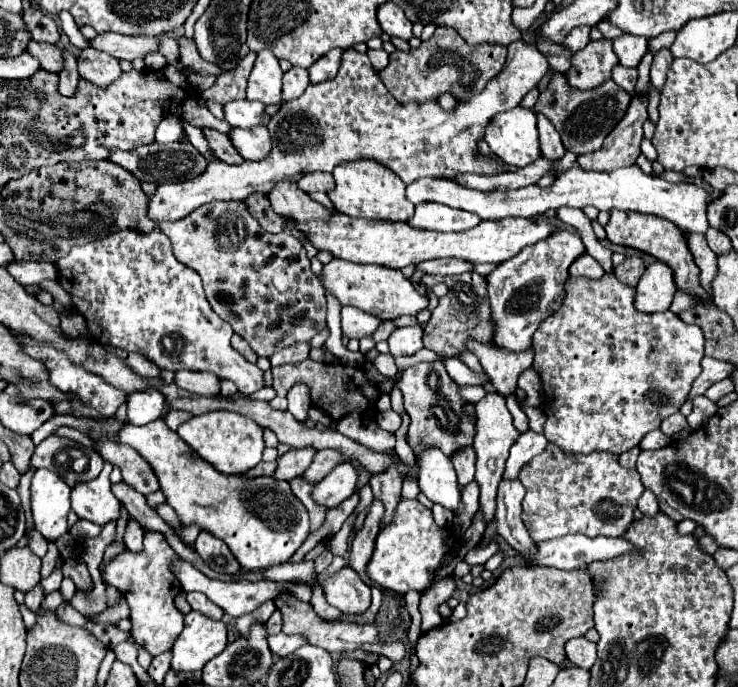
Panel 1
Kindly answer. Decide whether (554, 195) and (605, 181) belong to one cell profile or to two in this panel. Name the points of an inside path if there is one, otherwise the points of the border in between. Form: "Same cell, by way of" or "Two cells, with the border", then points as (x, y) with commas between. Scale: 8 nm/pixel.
Same cell, by way of (555, 197), (573, 197), (584, 189)

